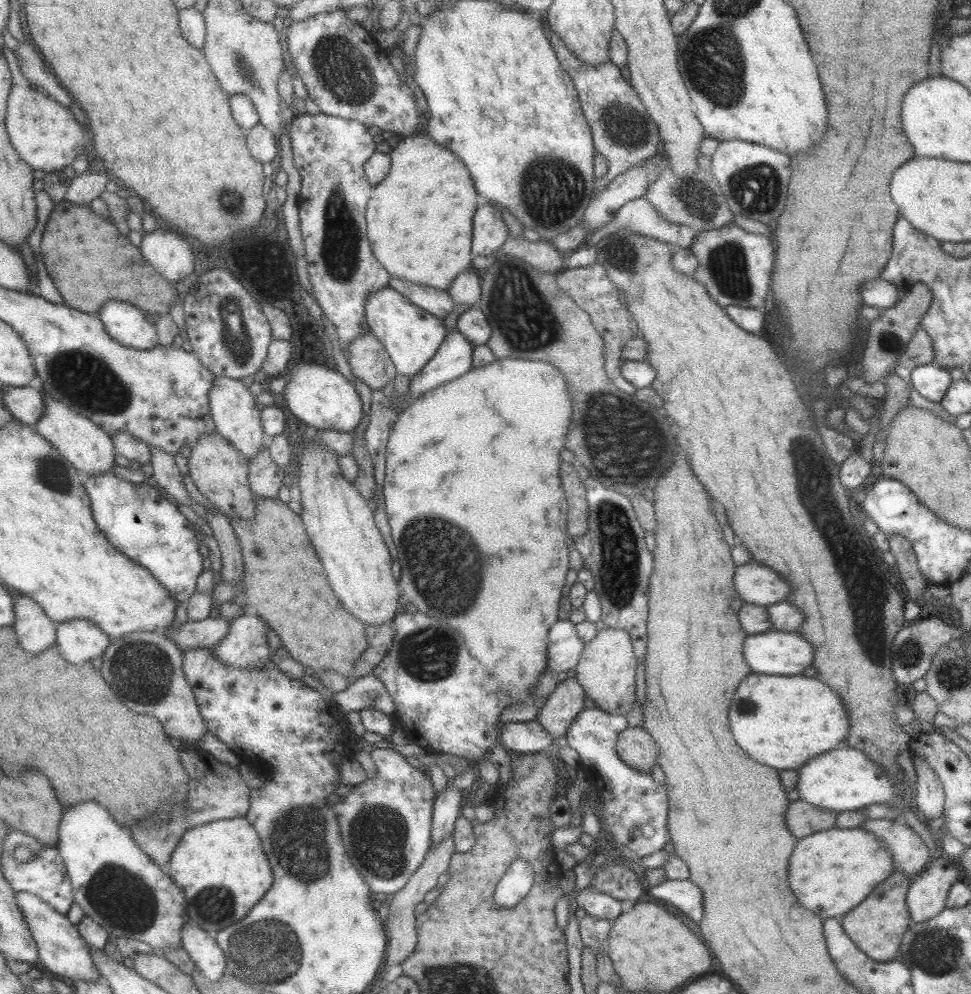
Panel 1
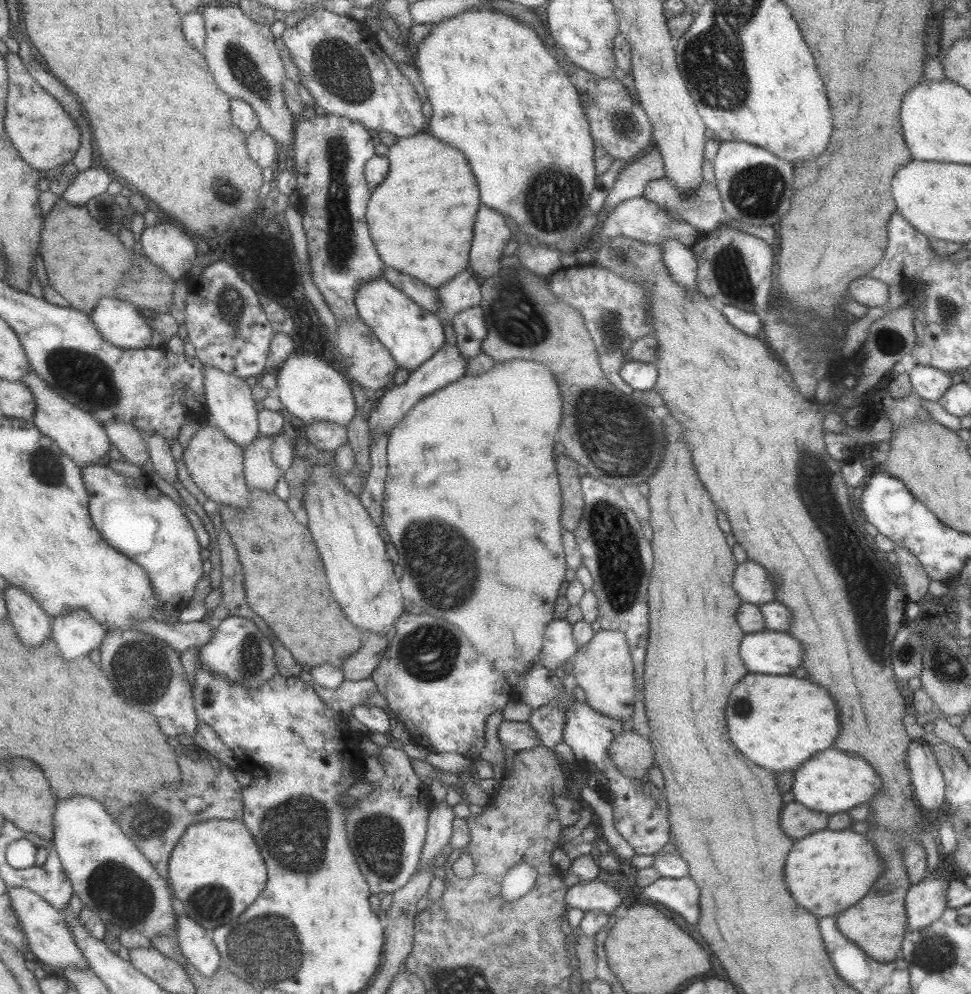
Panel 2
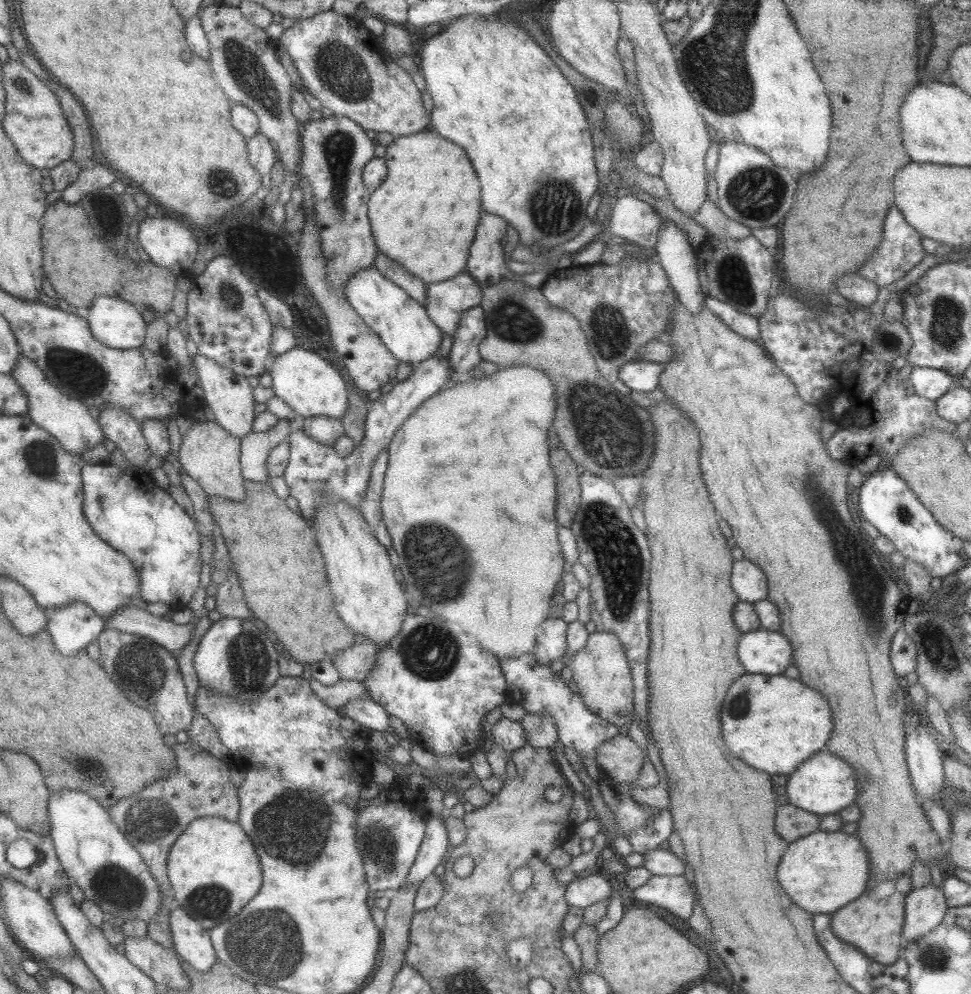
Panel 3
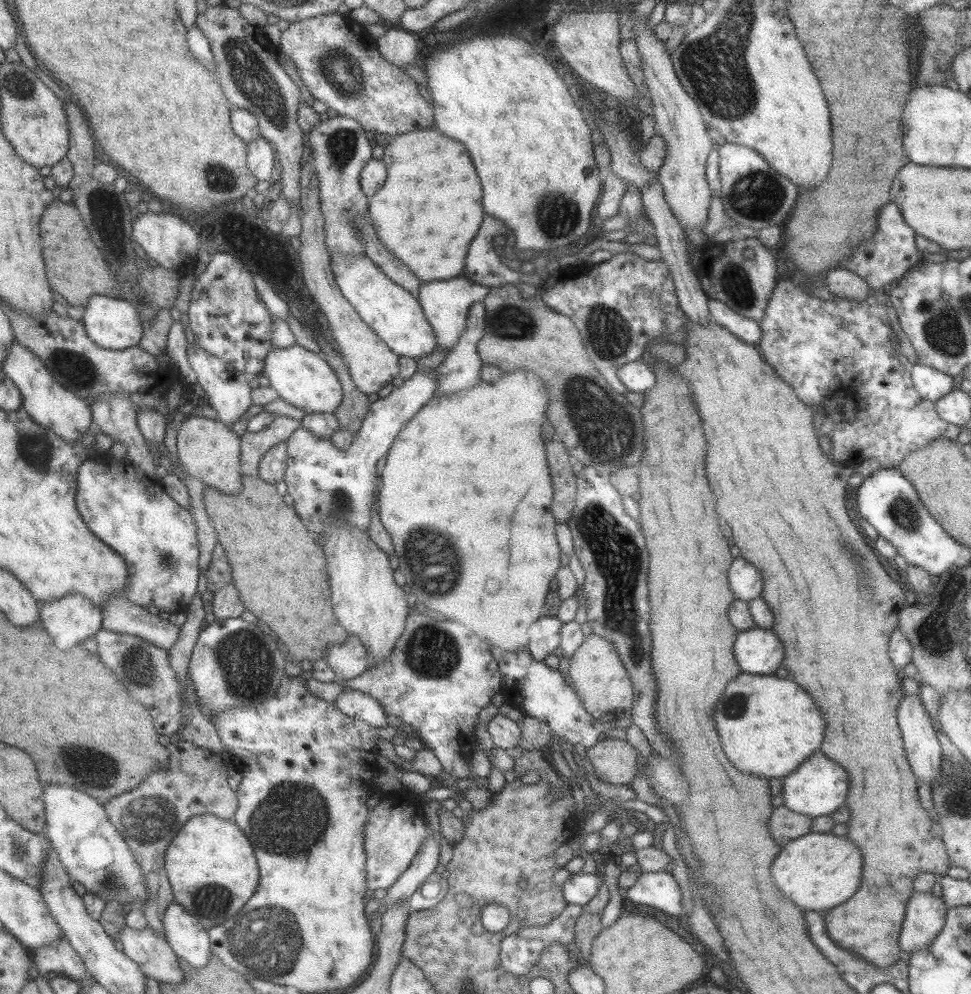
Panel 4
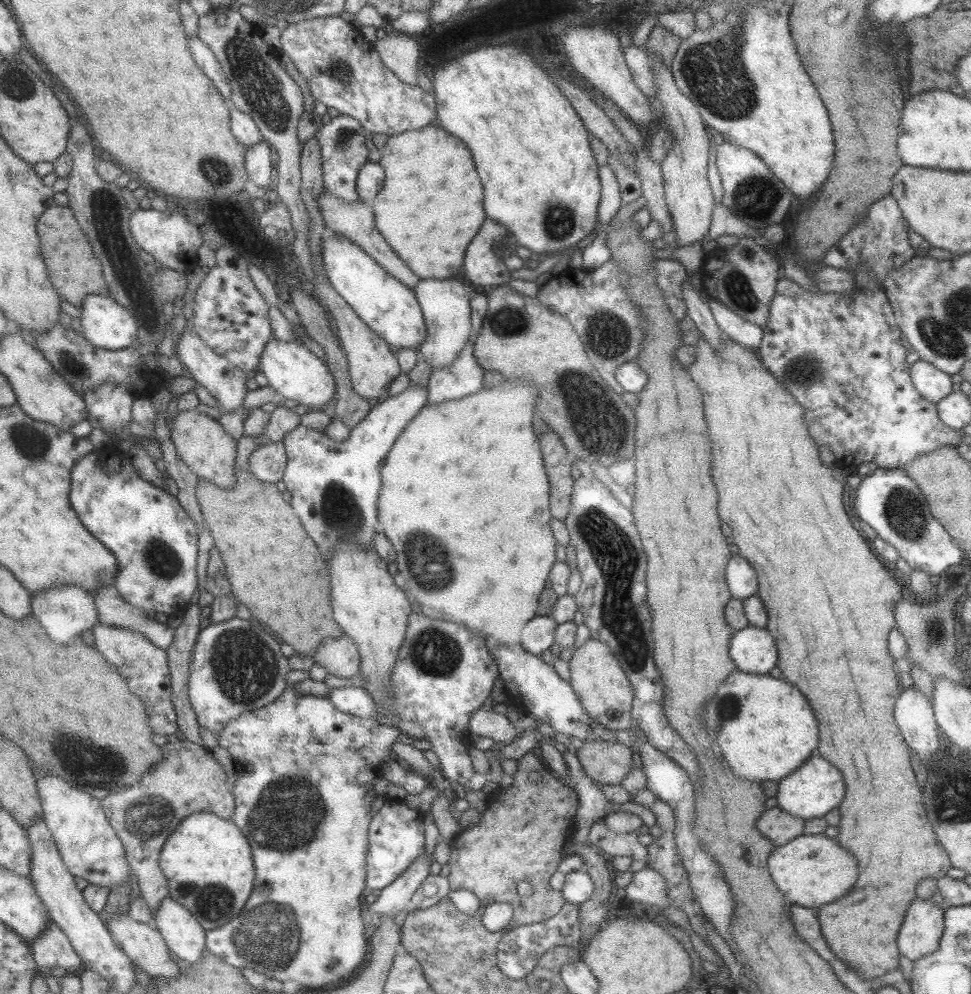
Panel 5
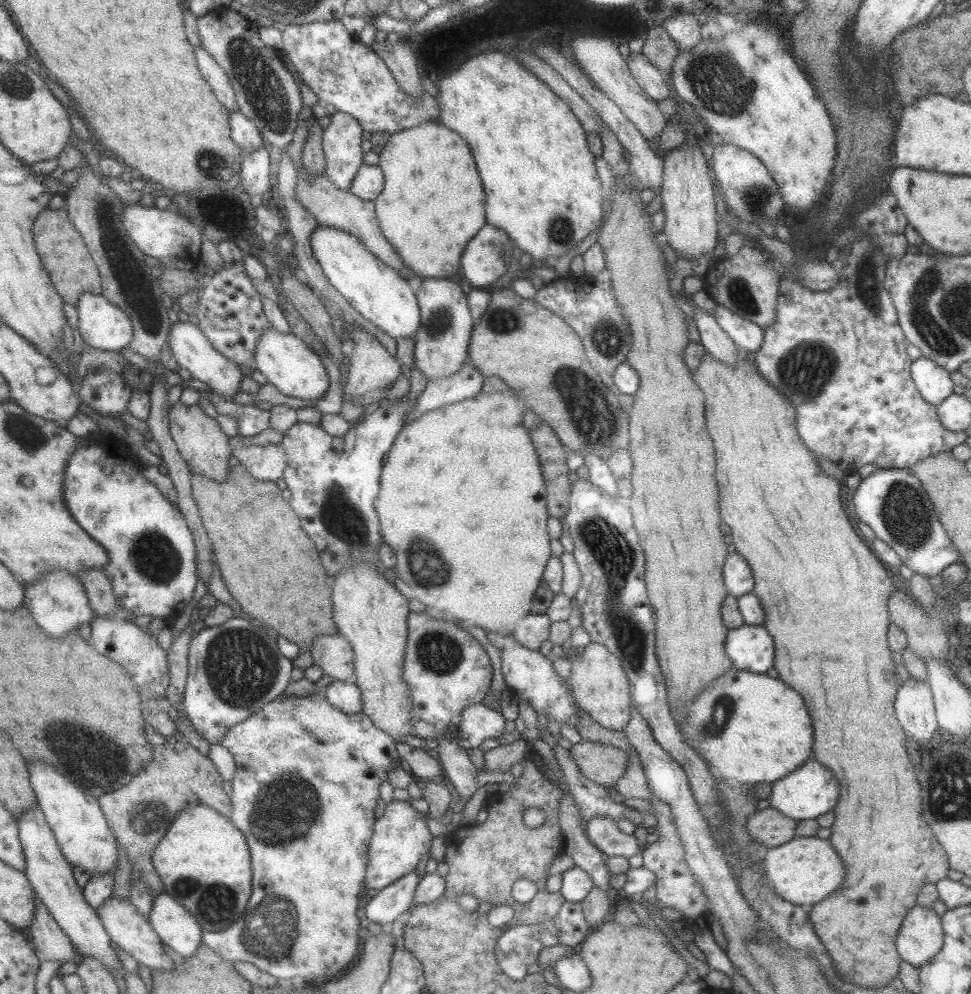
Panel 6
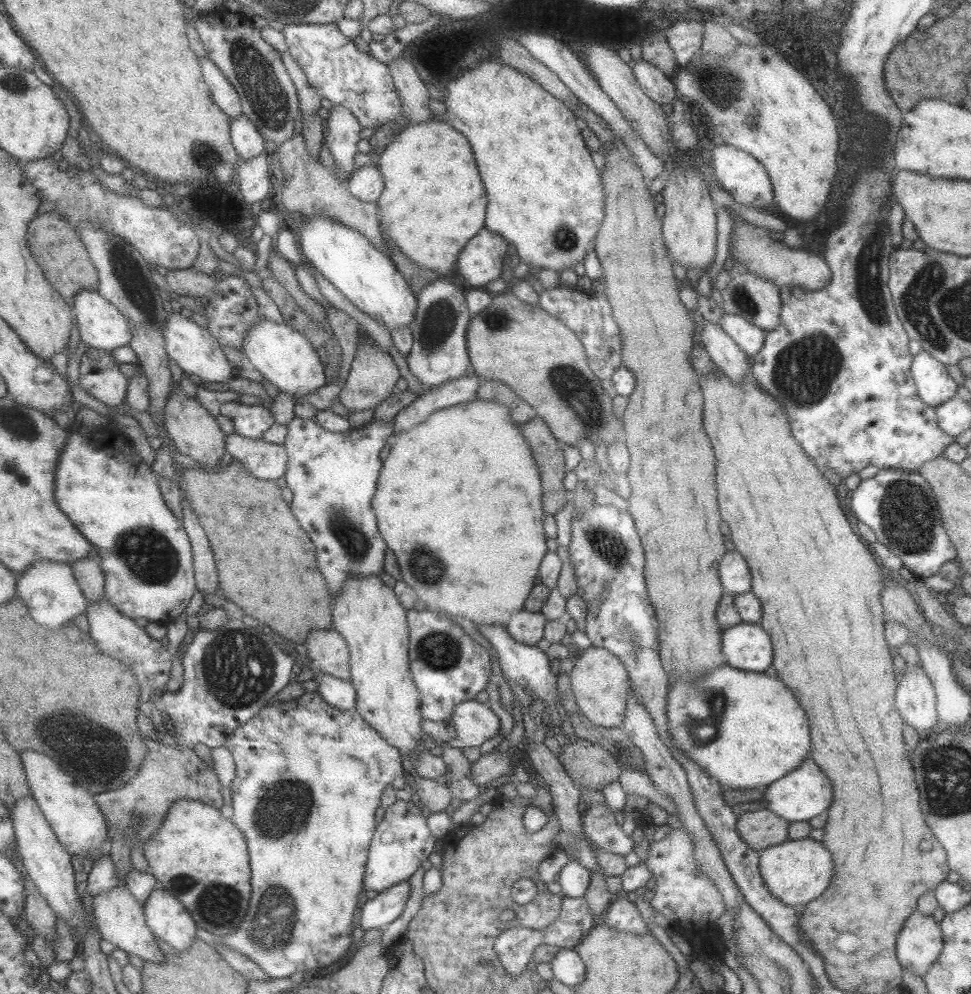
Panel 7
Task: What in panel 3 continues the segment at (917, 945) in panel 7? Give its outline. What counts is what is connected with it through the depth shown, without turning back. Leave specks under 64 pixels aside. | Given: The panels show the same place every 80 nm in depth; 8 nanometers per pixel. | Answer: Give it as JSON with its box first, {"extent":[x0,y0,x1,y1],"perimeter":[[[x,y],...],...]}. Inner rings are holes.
{"extent":[903,882,948,945],"perimeter":[[[930,882],[921,888],[912,888],[904,902],[903,945],[919,940],[933,930],[942,921],[948,907],[941,887],[934,887]]]}

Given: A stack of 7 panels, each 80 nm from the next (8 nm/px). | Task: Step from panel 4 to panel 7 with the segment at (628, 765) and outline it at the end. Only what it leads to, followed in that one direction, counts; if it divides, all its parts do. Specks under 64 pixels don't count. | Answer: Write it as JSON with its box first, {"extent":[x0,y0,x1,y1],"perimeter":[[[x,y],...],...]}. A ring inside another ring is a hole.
{"extent":[556,738,623,790],"perimeter":[[[575,738],[560,748],[556,758],[577,788],[600,790],[617,781],[623,770],[615,757],[611,757],[599,744]]]}

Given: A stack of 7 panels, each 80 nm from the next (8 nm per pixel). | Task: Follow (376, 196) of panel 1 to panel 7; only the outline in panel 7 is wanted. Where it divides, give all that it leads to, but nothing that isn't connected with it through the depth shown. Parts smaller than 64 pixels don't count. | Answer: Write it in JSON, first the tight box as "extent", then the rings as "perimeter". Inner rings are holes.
{"extent":[375,118,487,276],"perimeter":[[[431,118],[421,123],[407,124],[379,153],[378,169],[384,187],[375,203],[383,232],[389,235],[389,240],[399,248],[399,252],[415,266],[427,268],[439,276],[453,270],[453,264],[456,264],[457,255],[465,242],[484,227],[483,218],[486,215],[487,198],[469,142],[442,119]]]}

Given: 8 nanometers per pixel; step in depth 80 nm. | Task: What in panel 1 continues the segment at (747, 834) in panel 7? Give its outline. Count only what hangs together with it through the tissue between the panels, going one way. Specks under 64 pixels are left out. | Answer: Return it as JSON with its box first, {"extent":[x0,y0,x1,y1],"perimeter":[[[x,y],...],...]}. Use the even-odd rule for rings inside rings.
{"extent":[784,799,837,839],"perimeter":[[[798,799],[790,802],[784,812],[789,832],[797,839],[835,826],[837,812],[811,806]]]}

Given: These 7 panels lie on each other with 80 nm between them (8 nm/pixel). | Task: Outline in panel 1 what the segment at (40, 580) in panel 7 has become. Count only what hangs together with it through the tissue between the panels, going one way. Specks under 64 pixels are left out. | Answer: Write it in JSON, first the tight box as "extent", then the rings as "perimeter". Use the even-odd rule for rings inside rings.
{"extent":[55,619,109,665],"perimeter":[[[73,619],[56,624],[55,646],[71,664],[78,665],[102,655],[109,637],[87,619]]]}

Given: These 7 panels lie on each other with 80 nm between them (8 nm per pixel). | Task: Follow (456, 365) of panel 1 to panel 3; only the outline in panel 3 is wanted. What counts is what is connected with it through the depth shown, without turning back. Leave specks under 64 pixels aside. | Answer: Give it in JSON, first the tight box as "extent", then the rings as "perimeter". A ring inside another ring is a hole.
{"extent":[282,356,451,526],"perimeter":[[[433,356],[414,365],[411,375],[395,386],[389,386],[371,403],[366,412],[363,438],[346,457],[334,452],[332,445],[321,444],[313,440],[300,427],[290,431],[288,441],[289,456],[282,478],[288,487],[289,494],[297,501],[304,522],[311,526],[316,506],[326,502],[343,501],[351,508],[360,511],[361,501],[366,491],[373,459],[382,448],[386,449],[400,424],[430,396],[440,392],[447,378],[451,376],[447,359]]]}

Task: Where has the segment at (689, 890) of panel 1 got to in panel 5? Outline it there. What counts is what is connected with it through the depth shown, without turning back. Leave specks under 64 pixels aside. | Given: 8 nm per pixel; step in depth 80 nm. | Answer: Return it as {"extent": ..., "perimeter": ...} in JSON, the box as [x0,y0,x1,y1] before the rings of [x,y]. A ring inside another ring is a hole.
{"extent":[621,867,670,909],"perimeter":[[[646,867],[634,872],[621,892],[629,901],[653,904],[659,909],[670,904],[664,891],[664,878]]]}

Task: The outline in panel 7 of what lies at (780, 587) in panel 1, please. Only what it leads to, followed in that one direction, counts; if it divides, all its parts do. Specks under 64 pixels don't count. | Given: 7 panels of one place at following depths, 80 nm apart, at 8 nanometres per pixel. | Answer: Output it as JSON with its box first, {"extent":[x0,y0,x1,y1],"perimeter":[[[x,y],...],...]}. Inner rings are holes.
{"extent":[718,551,751,595],"perimeter":[[[725,551],[718,562],[718,577],[725,593],[740,595],[751,590],[751,575],[739,552]]]}

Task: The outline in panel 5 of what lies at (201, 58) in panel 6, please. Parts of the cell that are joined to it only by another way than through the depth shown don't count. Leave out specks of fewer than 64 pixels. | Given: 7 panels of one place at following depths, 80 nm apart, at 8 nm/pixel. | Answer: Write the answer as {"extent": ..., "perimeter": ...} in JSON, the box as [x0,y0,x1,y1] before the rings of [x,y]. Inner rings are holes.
{"extent":[188,36,231,106],"perimeter":[[[197,36],[189,38],[189,40],[188,46],[195,64],[213,82],[213,86],[219,90],[219,94],[223,96],[223,100],[225,102],[229,100],[230,106],[231,89],[229,84],[227,84],[227,80],[225,80],[225,76],[223,76],[223,72],[221,72],[221,68],[219,68],[219,61],[213,58],[214,55],[211,54],[211,50],[205,47],[205,44]]]}

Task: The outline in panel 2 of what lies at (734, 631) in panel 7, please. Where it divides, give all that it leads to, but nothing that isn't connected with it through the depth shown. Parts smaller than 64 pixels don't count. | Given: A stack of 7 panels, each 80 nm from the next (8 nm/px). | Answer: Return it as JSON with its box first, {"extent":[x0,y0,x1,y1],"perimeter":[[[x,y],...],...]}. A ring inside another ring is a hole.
{"extent":[738,631,800,675],"perimeter":[[[762,631],[744,633],[738,655],[749,673],[789,675],[800,665],[800,642],[786,632]]]}

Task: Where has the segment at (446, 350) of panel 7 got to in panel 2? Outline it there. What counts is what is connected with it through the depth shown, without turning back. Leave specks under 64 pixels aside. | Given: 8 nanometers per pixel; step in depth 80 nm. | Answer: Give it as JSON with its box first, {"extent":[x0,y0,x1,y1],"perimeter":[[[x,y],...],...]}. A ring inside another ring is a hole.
{"extent":[433,269,481,325],"perimeter":[[[471,269],[459,272],[452,280],[435,288],[439,308],[433,314],[436,314],[439,320],[445,319],[443,322],[452,325],[451,320],[457,313],[479,306],[480,284],[481,281],[473,275]]]}

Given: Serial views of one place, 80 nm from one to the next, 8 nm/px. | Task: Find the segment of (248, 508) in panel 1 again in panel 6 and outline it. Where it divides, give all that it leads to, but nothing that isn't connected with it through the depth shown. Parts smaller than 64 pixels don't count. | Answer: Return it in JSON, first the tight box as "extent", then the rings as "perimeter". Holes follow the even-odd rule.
{"extent":[168,401,232,481],"perimeter":[[[180,401],[168,409],[168,429],[181,458],[190,464],[190,470],[193,473],[199,473],[203,476],[222,481],[228,473],[232,462],[227,458],[232,457],[229,437],[223,434],[217,421],[207,416],[197,403],[186,406]]]}

